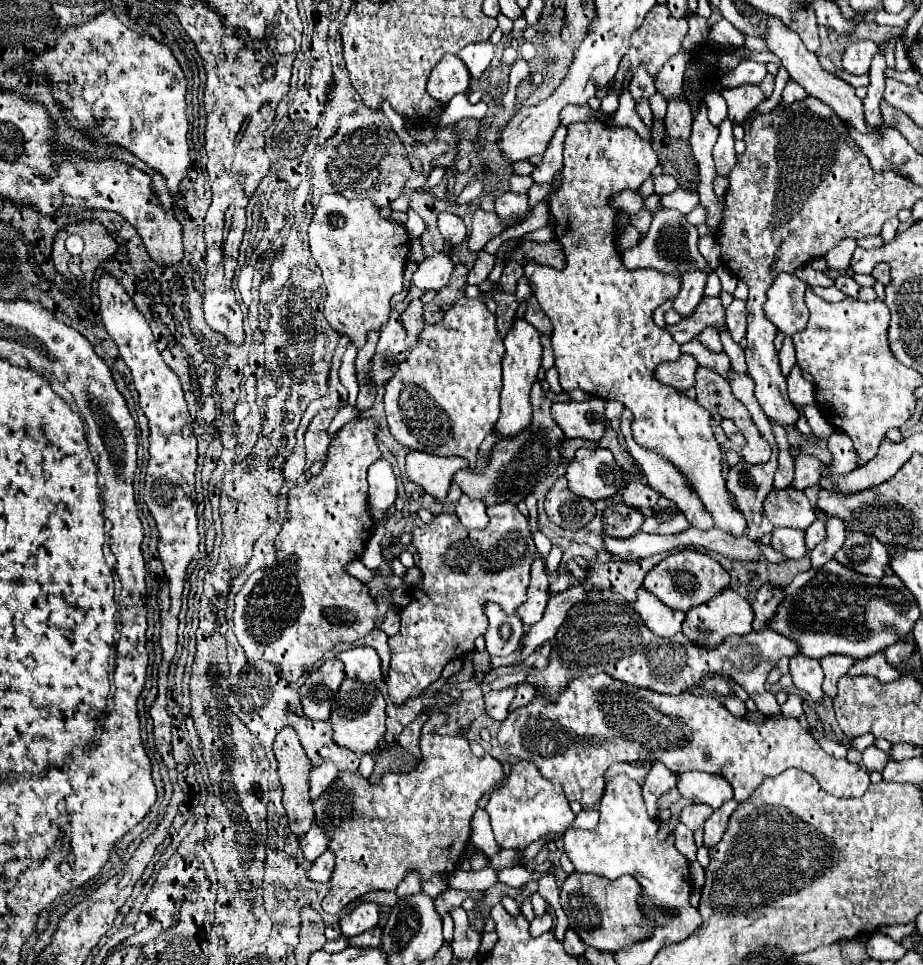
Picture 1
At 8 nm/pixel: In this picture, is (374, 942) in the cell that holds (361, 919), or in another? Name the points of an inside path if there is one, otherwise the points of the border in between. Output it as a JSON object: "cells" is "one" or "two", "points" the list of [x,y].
{"cells":"two","points":[[349,939],[353,938],[354,936],[359,936],[360,934],[363,934],[364,932],[367,932],[368,930],[377,927]]}

